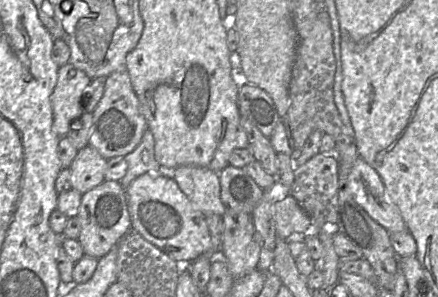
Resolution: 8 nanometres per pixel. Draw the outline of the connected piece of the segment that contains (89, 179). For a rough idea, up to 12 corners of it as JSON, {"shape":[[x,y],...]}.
{"shape":[[90,145],[69,167],[71,189],[83,194],[105,180],[106,163]]}

